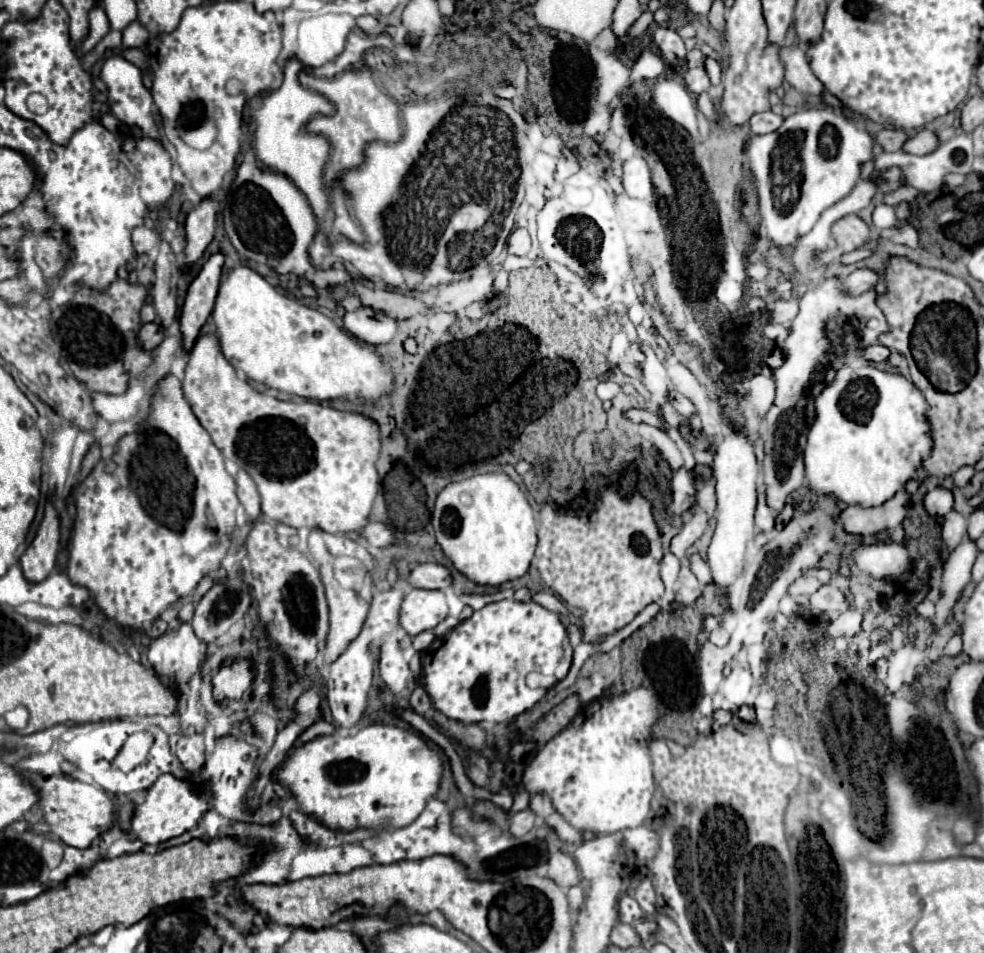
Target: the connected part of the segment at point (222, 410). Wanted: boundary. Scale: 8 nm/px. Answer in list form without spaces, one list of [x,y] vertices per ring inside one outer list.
[[[204,333],[196,339],[186,365],[182,391],[214,445],[256,481],[262,497],[262,515],[290,527],[320,527],[328,533],[354,533],[366,527],[380,485],[376,473],[380,437],[374,421],[314,401],[278,401],[276,397],[258,393],[236,375],[234,367],[222,355],[214,333]]]

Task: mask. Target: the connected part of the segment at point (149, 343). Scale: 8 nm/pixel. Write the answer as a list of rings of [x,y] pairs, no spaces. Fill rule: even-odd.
[[[156,321],[154,323],[144,323],[140,333],[138,333],[138,339],[140,339],[144,349],[152,351],[152,349],[156,349],[162,343],[164,333],[166,333],[166,329],[160,323],[156,323]]]

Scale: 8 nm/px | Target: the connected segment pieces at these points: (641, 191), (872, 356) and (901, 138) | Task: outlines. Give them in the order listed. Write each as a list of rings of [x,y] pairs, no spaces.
[[[636,157],[634,161],[626,163],[626,169],[624,169],[624,189],[630,197],[634,199],[642,199],[642,197],[650,197],[654,193],[654,187],[652,187],[652,173],[646,165],[646,161],[642,157]]]
[[[872,345],[872,347],[864,349],[864,357],[872,363],[884,363],[884,361],[888,361],[888,355],[890,355],[890,349],[886,349],[882,345]]]
[[[884,129],[880,135],[876,135],[876,141],[882,143],[886,151],[898,151],[906,139],[908,135],[900,129]]]

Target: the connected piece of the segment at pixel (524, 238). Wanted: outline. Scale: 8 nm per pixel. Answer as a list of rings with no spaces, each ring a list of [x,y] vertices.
[[[516,229],[510,237],[508,237],[508,251],[514,255],[524,255],[532,245],[532,239],[528,235],[528,229]]]

